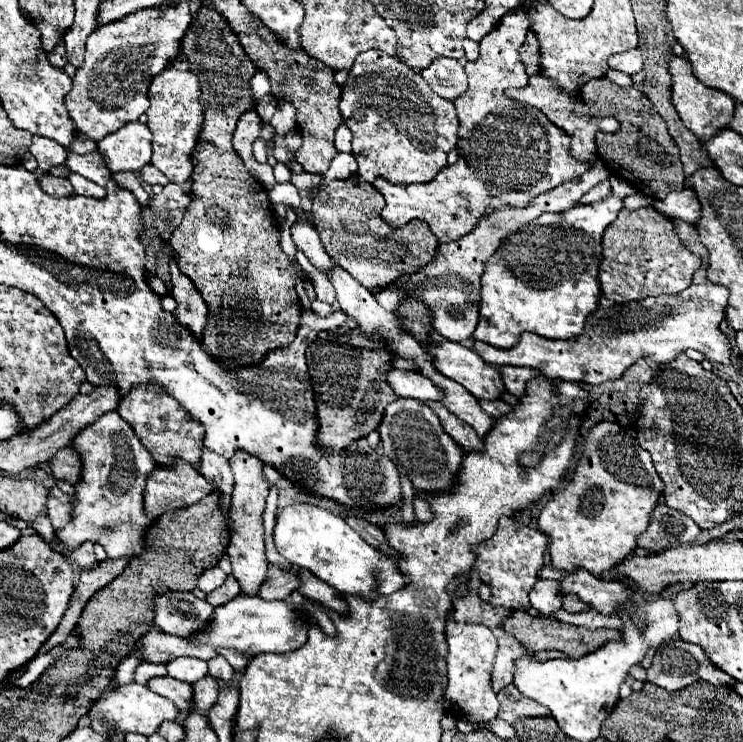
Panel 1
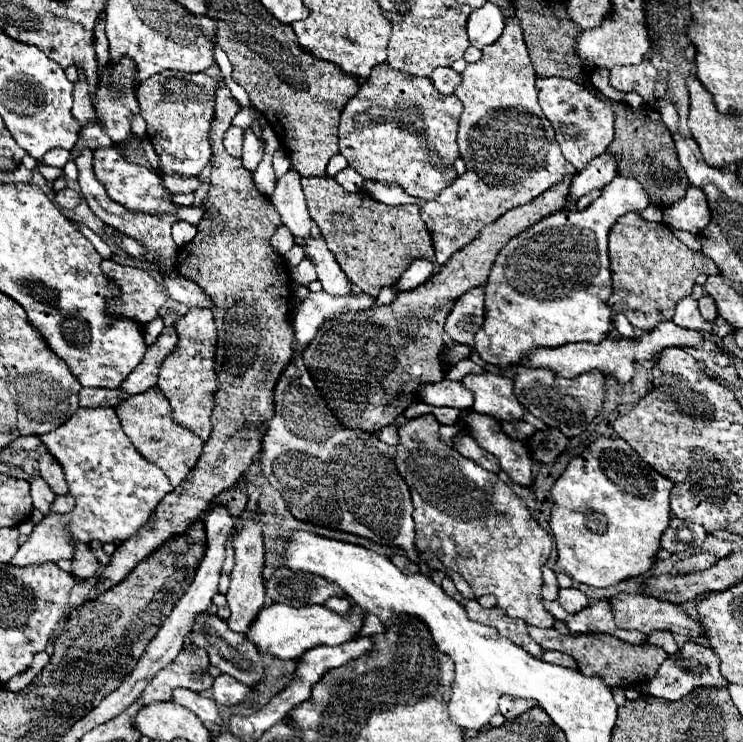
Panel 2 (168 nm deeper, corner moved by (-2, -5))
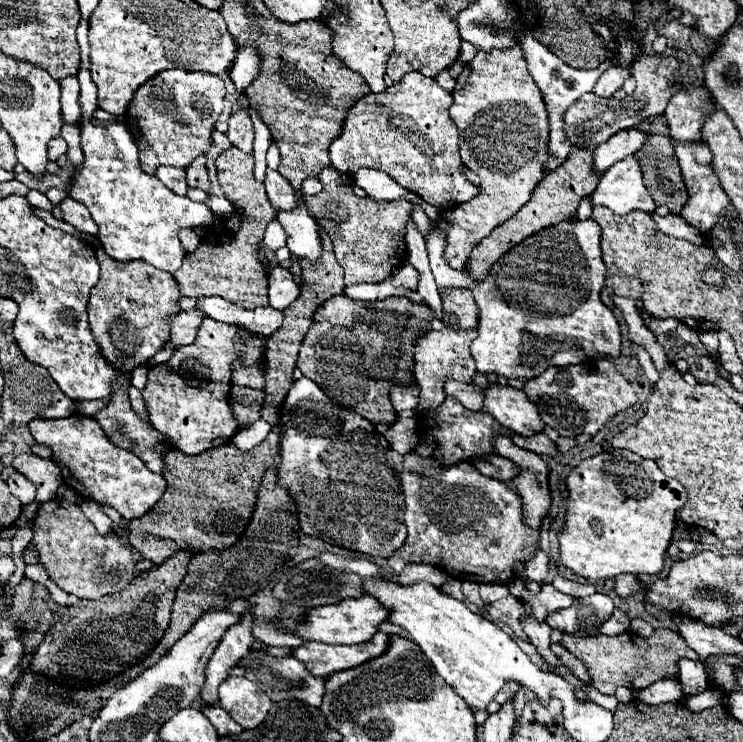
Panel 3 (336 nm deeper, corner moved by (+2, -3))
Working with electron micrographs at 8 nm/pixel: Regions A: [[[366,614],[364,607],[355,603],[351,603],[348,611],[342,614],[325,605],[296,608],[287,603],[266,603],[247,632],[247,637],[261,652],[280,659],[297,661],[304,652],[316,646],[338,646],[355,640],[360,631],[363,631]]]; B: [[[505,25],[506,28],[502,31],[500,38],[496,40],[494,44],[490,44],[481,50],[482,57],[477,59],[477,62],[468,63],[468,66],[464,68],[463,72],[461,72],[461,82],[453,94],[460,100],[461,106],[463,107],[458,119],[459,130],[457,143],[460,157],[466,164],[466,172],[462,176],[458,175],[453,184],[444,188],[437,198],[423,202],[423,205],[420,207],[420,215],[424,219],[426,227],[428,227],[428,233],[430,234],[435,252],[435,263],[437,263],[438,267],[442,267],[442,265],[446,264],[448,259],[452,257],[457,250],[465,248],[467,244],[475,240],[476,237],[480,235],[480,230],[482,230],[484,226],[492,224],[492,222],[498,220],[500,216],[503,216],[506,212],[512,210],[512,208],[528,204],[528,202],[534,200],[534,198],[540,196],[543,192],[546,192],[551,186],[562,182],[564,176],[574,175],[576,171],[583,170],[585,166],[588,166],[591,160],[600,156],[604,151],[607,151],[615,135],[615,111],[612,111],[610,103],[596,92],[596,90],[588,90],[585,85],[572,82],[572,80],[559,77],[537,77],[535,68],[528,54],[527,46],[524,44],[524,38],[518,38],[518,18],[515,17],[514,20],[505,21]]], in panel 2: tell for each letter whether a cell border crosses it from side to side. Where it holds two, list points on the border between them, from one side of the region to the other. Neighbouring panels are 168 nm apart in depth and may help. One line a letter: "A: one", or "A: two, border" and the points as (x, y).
A: one
B: two, border (537, 77), (534, 87), (540, 110), (554, 130), (554, 137), (561, 154), (576, 170)

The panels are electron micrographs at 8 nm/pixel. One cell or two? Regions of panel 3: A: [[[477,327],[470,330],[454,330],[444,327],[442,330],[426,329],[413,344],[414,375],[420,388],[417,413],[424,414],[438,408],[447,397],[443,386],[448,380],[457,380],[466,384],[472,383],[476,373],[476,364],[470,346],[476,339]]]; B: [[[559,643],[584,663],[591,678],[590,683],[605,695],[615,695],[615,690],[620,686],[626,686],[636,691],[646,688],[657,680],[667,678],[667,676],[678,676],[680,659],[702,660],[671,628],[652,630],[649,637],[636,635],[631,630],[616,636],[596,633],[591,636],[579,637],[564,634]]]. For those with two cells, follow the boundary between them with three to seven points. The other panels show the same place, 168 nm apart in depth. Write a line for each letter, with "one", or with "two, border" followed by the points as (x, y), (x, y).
A: one
B: one

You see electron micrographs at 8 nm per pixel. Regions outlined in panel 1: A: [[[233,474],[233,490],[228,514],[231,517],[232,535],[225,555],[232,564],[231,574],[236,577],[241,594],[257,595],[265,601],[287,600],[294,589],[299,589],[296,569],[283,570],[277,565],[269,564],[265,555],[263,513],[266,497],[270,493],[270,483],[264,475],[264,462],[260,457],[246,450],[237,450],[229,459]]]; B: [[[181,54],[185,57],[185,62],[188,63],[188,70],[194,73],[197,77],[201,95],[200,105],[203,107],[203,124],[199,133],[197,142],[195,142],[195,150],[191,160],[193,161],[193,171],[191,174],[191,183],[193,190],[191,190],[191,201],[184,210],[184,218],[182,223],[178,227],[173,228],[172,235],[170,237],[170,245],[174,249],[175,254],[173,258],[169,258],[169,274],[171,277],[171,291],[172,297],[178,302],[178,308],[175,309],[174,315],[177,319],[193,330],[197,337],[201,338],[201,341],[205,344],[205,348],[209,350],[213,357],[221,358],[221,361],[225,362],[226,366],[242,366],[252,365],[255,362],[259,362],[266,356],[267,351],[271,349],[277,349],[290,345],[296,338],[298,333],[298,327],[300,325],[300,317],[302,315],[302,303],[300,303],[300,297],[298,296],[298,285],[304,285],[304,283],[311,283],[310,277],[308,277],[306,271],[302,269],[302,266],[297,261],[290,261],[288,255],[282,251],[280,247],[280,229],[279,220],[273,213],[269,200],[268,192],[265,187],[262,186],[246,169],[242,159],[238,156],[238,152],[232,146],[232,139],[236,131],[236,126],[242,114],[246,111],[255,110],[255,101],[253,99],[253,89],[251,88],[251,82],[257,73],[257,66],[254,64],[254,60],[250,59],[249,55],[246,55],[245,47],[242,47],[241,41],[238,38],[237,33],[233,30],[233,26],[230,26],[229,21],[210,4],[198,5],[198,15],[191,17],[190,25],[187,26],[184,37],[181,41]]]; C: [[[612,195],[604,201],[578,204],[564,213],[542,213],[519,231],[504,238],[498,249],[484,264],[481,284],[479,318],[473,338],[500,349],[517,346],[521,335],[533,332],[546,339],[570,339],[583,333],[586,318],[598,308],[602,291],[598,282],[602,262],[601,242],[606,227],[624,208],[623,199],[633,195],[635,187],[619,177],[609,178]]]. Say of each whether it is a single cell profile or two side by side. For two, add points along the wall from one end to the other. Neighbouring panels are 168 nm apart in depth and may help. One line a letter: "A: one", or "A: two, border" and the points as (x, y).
A: two, border (269, 564), (266, 567), (265, 576), (258, 586), (257, 594)
B: two, border (173, 257), (176, 259), (179, 268), (192, 281), (207, 306), (207, 317), (201, 337)
C: one

